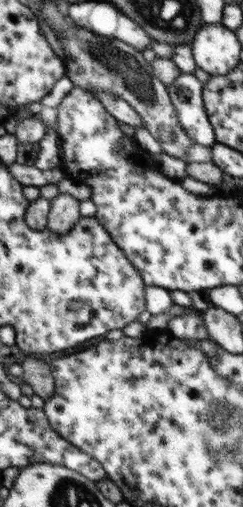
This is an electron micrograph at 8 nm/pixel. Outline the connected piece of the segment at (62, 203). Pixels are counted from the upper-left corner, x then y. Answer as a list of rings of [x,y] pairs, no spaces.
[[[59,194],[51,200],[47,228],[59,235],[66,235],[82,218],[80,201],[69,194]]]

